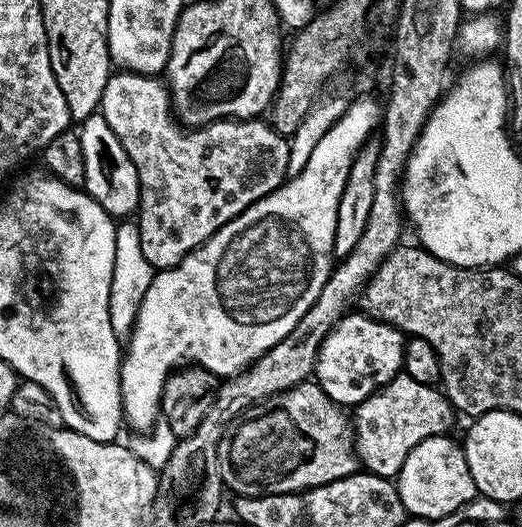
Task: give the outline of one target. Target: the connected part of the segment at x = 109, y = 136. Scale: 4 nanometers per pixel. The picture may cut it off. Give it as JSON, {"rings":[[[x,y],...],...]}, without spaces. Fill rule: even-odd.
{"rings":[[[95,112],[86,121],[81,122],[77,130],[80,139],[80,151],[84,151],[84,186],[87,193],[104,211],[115,219],[126,219],[138,208],[138,176],[124,143],[116,139],[116,131],[108,127],[101,112]]]}

